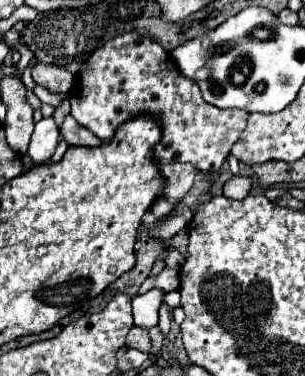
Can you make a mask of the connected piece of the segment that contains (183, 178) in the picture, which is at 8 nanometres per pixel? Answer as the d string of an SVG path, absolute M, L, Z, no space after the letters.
M190 163L160 165L160 175L164 175L166 185L150 209L156 219L164 219L182 201L182 197L192 187L196 173L198 173L198 169L192 167Z

